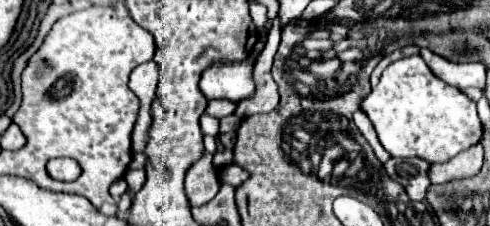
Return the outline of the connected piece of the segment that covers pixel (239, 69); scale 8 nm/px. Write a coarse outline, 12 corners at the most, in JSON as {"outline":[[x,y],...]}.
{"outline":[[250,58],[202,74],[208,100],[240,102],[254,90]]}

